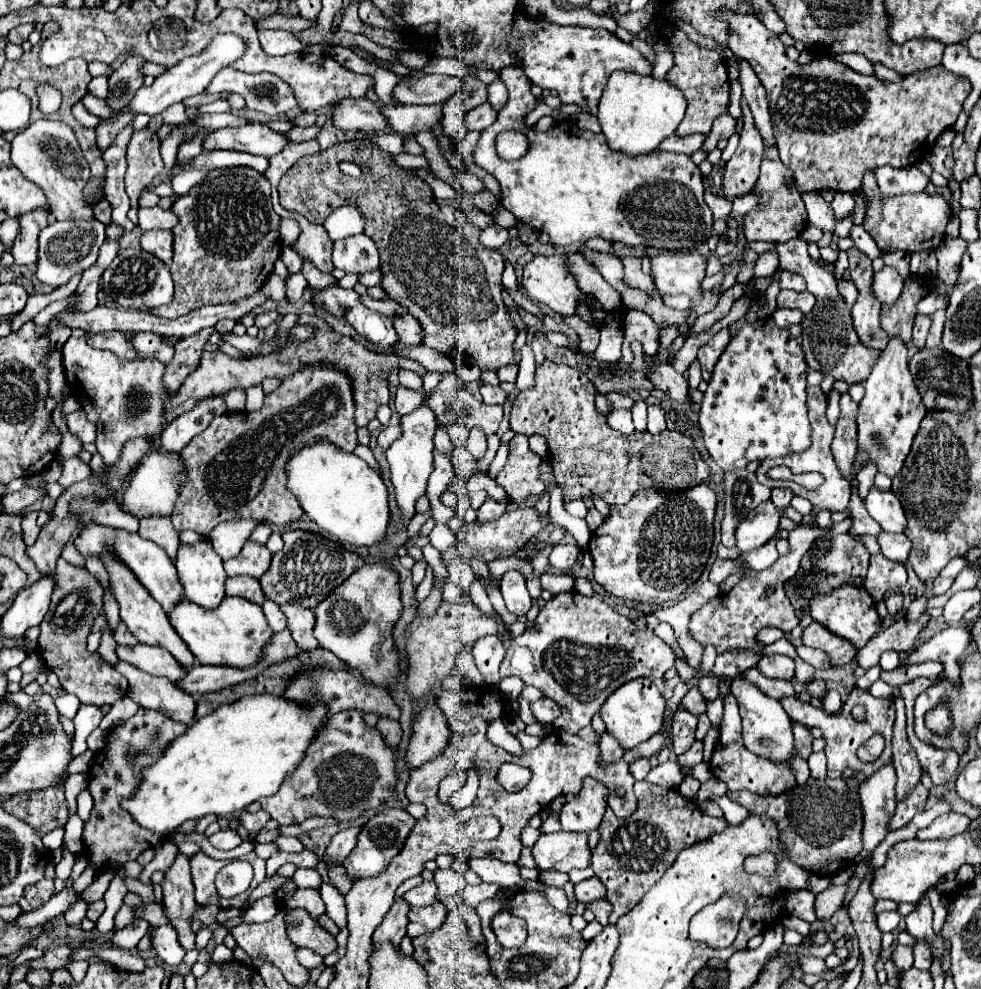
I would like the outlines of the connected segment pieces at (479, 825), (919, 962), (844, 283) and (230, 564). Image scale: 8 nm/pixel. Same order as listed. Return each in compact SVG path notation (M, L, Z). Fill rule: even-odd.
M475 817L465 825L465 835L473 841L497 839L501 833L501 823L497 817Z
M917 943L917 947L915 947L915 967L921 969L921 971L929 971L931 963L933 963L933 957L929 953L929 947Z
M841 279L839 281L839 289L841 289L841 295L845 297L845 303L847 305L853 305L859 297L859 289L855 287L855 283L851 279Z
M247 541L241 549L241 553L233 561L225 561L225 571L229 577L237 575L249 575L259 579L271 563L271 553L265 545L257 545Z

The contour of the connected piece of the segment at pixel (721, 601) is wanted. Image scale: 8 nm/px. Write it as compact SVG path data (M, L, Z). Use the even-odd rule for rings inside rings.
M805 527L793 529L789 533L789 545L791 545L789 555L779 557L765 571L747 571L747 577L743 581L739 581L729 593L709 599L699 611L695 611L691 615L691 621L689 621L691 637L701 647L713 645L719 655L727 653L727 651L737 651L737 653L751 651L751 653L757 653L759 657L763 657L765 645L757 639L757 635L763 627L777 627L785 632L790 632L799 623L795 609L793 609L789 597L785 595L783 583L797 573L805 551L817 539L823 539L823 537L829 537L827 529L805 529ZM767 591L771 591L771 593L767 593Z

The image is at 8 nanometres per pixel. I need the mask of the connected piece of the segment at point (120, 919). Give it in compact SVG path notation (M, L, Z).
M123 905L123 907L117 911L117 915L115 915L115 929L117 929L117 931L119 931L119 929L125 929L127 925L133 923L133 919L135 919L133 907Z

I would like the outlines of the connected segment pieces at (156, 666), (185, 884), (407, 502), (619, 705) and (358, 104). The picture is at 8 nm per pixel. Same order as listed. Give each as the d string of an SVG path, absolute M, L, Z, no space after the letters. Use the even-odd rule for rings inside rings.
M143 643L135 647L117 645L117 657L149 675L167 677L171 683L179 681L187 673L187 669L169 651L153 645L143 645Z
M181 851L177 853L173 865L165 871L165 879L161 885L163 885L165 915L171 919L173 927L177 929L181 945L187 951L195 949L195 933L191 931L191 915L195 911L195 899L193 899L195 887L187 855L183 855Z
M421 405L415 413L409 413L401 417L401 437L387 449L387 461L391 467L391 483L395 485L397 503L405 517L411 517L415 513L415 501L425 493L427 479L433 471L433 435L437 429L435 415L431 409Z
M649 677L633 679L619 689L613 691L613 695L607 697L607 701L601 705L599 715L607 727L607 733L619 741L619 745L627 751L637 747L639 743L647 741L651 735L655 735L663 725L663 713L665 713L667 701L659 693L657 685L651 683Z
M343 99L335 103L333 123L341 129L357 129L367 133L383 133L389 129L383 111L369 99Z

